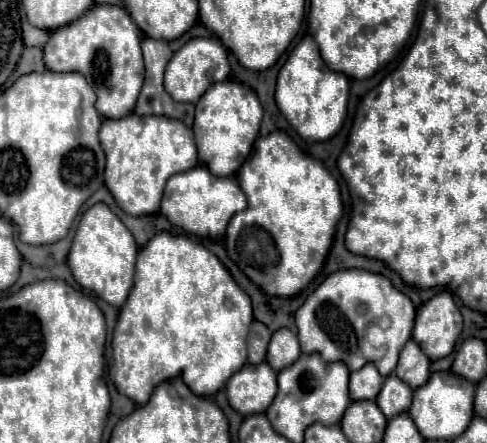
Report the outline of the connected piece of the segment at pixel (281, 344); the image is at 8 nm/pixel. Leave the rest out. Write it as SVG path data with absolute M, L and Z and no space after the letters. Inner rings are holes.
M279 328L269 342L267 348L267 364L273 370L283 370L285 366L291 366L295 358L299 358L299 340L289 328Z

